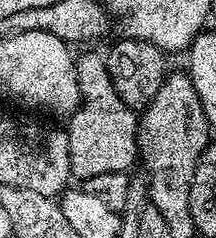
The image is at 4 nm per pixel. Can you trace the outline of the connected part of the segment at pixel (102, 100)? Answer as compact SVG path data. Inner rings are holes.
M101 52L99 53L78 53L74 70L76 71L76 83L78 84L78 90L80 91L80 101L78 103L78 109L76 112L71 113L68 118L68 124L65 126L66 134L68 135L68 151L70 152L70 171L71 174L79 182L92 179L92 175L108 175L109 173L125 173L133 170L134 160L135 163L139 160L140 150L138 148L138 122L140 120L139 114L128 107L128 103L124 103L124 99L120 99L120 95L116 95L116 87L112 87L112 79L108 75L108 67L106 66L105 56Z

